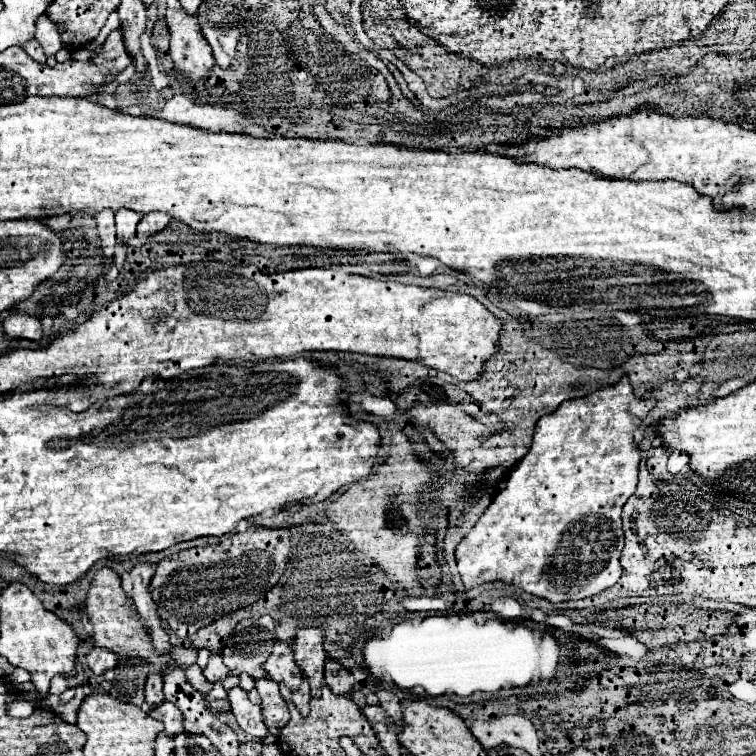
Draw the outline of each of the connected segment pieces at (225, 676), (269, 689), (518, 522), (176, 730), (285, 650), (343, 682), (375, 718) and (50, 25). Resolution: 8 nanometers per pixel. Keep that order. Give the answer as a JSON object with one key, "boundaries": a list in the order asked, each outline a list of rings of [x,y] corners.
{"boundaries":[[[[212,654],[212,656],[210,656],[208,666],[206,666],[206,670],[204,670],[204,678],[206,678],[208,682],[212,682],[212,684],[214,684],[214,682],[220,682],[220,684],[224,686],[224,690],[234,688],[234,686],[240,682],[238,676],[230,674],[230,670],[224,666],[220,654]]],[[[270,678],[266,680],[256,680],[256,690],[262,698],[262,714],[264,714],[264,724],[268,726],[272,736],[280,736],[280,730],[284,722],[288,722],[288,706],[284,698],[278,692],[278,684],[274,684]]],[[[628,378],[616,386],[592,392],[586,398],[564,402],[556,412],[540,418],[528,454],[514,464],[502,490],[456,546],[456,564],[466,590],[486,582],[506,582],[552,604],[582,600],[614,586],[620,580],[620,552],[624,548],[622,506],[638,484],[642,452],[634,446],[634,432],[642,426],[656,400],[636,398]]],[[[162,702],[160,706],[152,708],[150,710],[150,716],[160,720],[166,728],[164,728],[164,734],[168,738],[174,738],[176,734],[182,734],[184,732],[184,726],[182,726],[182,712],[172,704],[172,702]]],[[[284,642],[274,644],[274,652],[266,660],[264,670],[268,672],[268,676],[274,682],[284,682],[292,692],[296,692],[300,688],[302,672],[298,670],[298,666],[294,662],[292,650],[290,650],[288,644],[284,644]]],[[[328,660],[326,662],[326,686],[338,696],[346,696],[354,688],[354,676],[348,670],[344,670],[336,660]]],[[[364,706],[364,708],[362,708],[362,714],[366,716],[366,720],[368,720],[370,724],[376,724],[376,722],[386,720],[386,714],[384,714],[384,710],[382,710],[380,706]]],[[[42,14],[36,22],[36,32],[34,38],[42,44],[44,54],[56,54],[62,48],[62,40],[60,40],[60,32],[58,28],[54,28],[54,22],[50,22],[50,18],[46,18],[46,14]]]]}

